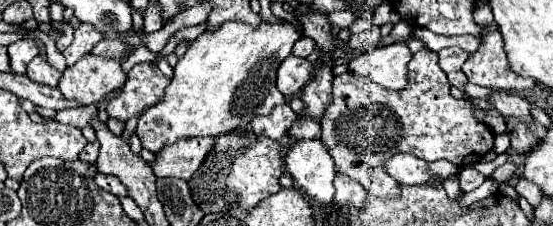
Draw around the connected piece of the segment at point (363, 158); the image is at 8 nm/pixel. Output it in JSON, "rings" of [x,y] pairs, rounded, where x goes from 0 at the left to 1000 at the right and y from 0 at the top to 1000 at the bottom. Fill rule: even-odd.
{"rings":[[[763,217],[738,279],[738,376],[727,403],[684,385],[673,350],[633,314],[604,341],[600,456],[590,473],[579,562],[608,748],[658,819],[680,872],[716,872],[723,819],[694,757],[691,721],[716,677],[745,677],[770,712],[807,704],[828,739],[857,739],[890,668],[890,580],[857,518],[857,473],[814,420],[807,323],[792,288],[792,235]]]}

